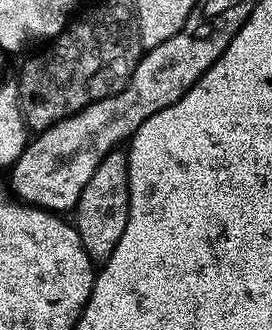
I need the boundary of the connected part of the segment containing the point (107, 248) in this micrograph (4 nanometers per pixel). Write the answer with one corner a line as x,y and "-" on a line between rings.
112,150
109,155
102,157
102,163
98,165
98,169
94,169
90,181
86,181
86,189
82,189
78,197
74,208
75,215
74,226
86,253
92,258
93,264
103,265
114,253
128,220
128,157
123,150

